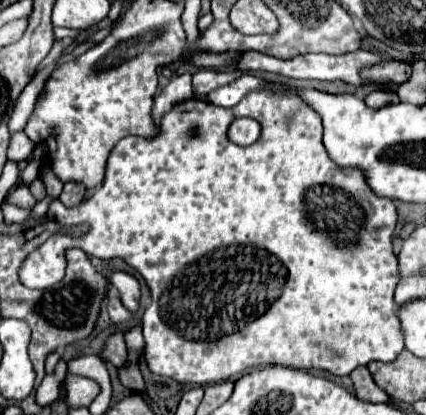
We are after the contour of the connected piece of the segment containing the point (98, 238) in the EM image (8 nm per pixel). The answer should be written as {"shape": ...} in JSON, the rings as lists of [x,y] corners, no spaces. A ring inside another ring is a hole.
{"shape":[[[252,90],[248,92],[234,108],[216,108],[210,102],[192,98],[172,106],[172,110],[162,118],[162,130],[158,138],[124,138],[110,152],[106,164],[104,186],[94,192],[88,202],[82,202],[76,208],[64,208],[60,200],[52,200],[48,206],[48,220],[54,218],[56,224],[90,224],[90,230],[82,236],[72,236],[68,232],[54,232],[42,246],[26,256],[20,266],[20,282],[26,288],[50,288],[62,280],[66,260],[64,252],[68,248],[82,248],[84,252],[98,258],[122,258],[132,268],[136,268],[142,278],[148,282],[152,292],[152,306],[146,308],[144,322],[144,340],[146,340],[146,364],[152,374],[168,376],[180,384],[214,384],[242,374],[244,370],[260,366],[286,366],[298,370],[328,370],[336,376],[346,376],[358,366],[366,366],[372,360],[392,362],[404,350],[400,322],[396,318],[394,288],[398,284],[398,260],[392,252],[392,232],[396,226],[396,208],[392,200],[376,196],[362,172],[358,168],[340,168],[336,166],[322,144],[322,118],[314,108],[310,108],[296,90],[272,92],[272,90]],[[234,118],[260,118],[262,136],[254,146],[238,146],[230,142],[228,128]]]}

